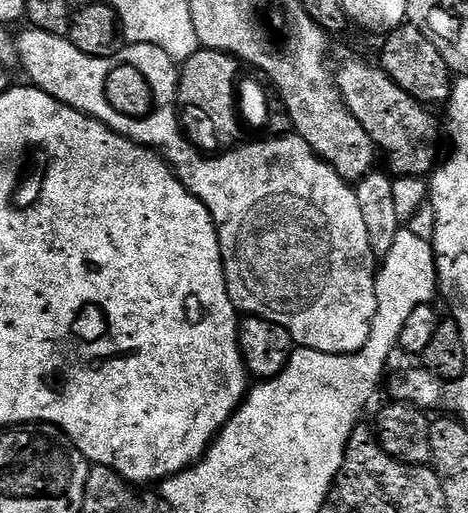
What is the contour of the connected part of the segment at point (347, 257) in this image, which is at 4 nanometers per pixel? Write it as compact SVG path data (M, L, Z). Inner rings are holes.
M27 28L23 35L20 33L17 41L19 43L19 66L31 77L28 78L30 85L36 86L38 90L49 96L53 96L61 104L72 106L74 110L80 110L82 114L88 114L89 117L105 124L113 132L155 151L171 165L171 169L175 171L181 184L185 184L185 188L192 196L201 200L201 204L205 204L205 208L209 208L219 237L227 291L240 315L264 318L265 320L273 320L273 324L281 324L281 328L285 328L291 339L295 341L296 347L305 350L316 350L326 354L352 354L365 348L365 340L369 340L369 332L373 328L373 320L377 316L377 288L375 287L377 259L369 244L369 232L365 229L365 219L361 217L361 204L357 204L357 196L352 183L346 182L324 158L317 157L313 148L309 148L309 144L305 144L305 140L301 140L298 136L271 136L266 139L268 142L251 142L248 146L240 144L226 152L208 156L201 152L198 146L191 145L187 135L183 133L182 126L179 125L177 95L180 67L177 65L176 59L169 56L169 52L165 52L153 44L133 42L124 45L123 49L118 50L113 56L105 56L104 58L85 56L85 52L81 52L81 48L77 48L71 43L70 38L53 36L49 32L41 32L34 28Z

